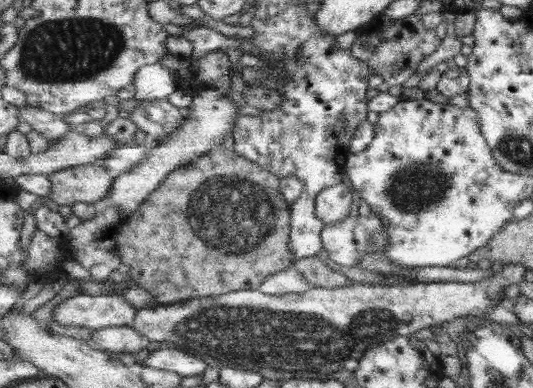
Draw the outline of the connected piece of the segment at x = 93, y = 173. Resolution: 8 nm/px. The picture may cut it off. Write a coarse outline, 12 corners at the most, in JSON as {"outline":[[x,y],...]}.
{"outline":[[103,164],[47,175],[59,206],[102,203],[115,176]]}

